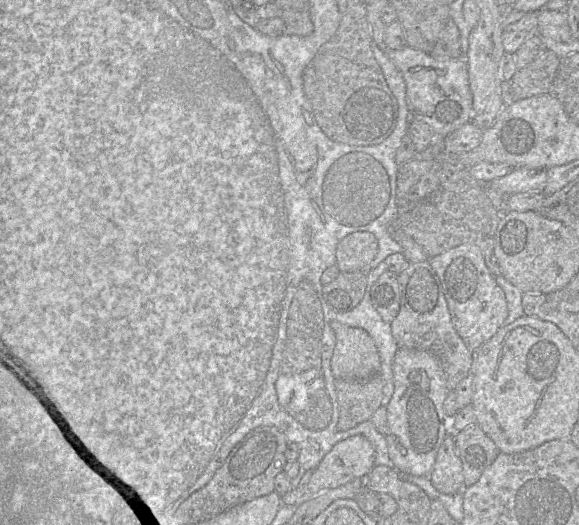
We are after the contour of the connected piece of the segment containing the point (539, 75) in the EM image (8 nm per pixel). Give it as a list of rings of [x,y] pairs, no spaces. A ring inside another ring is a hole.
[[[545,49],[529,65],[517,70],[507,83],[507,102],[514,102],[549,94],[555,80],[561,58]]]

